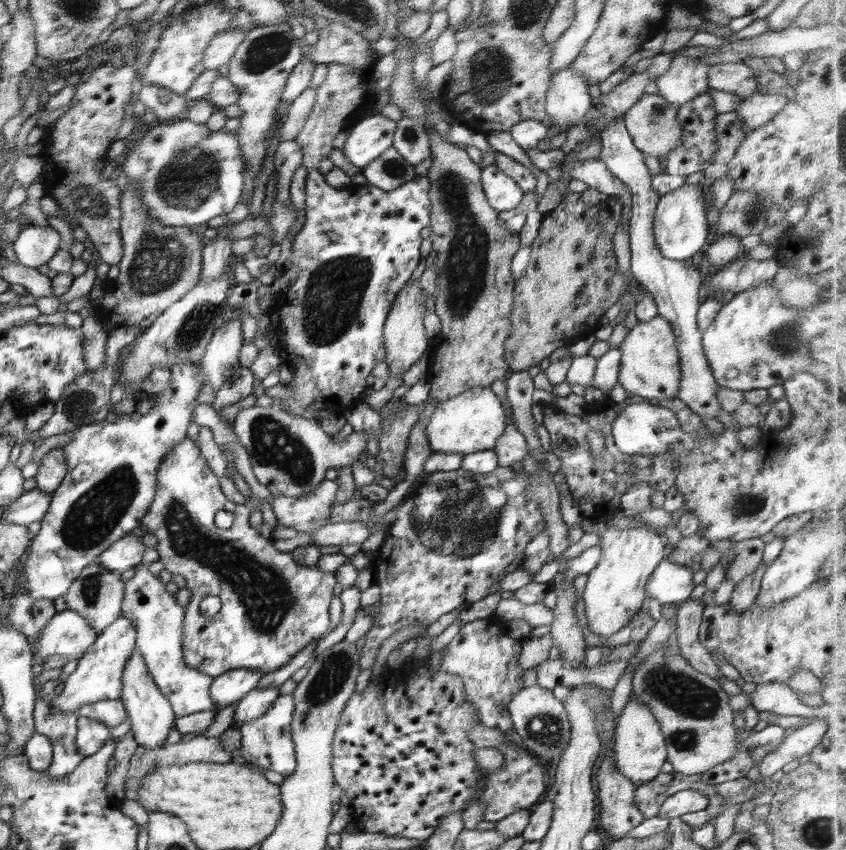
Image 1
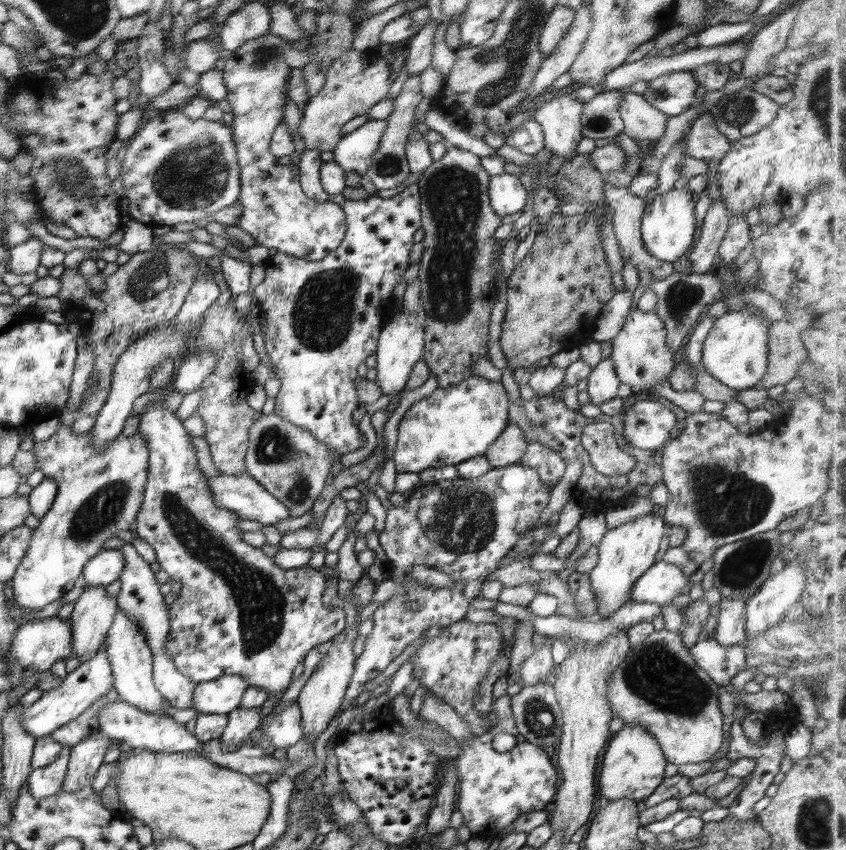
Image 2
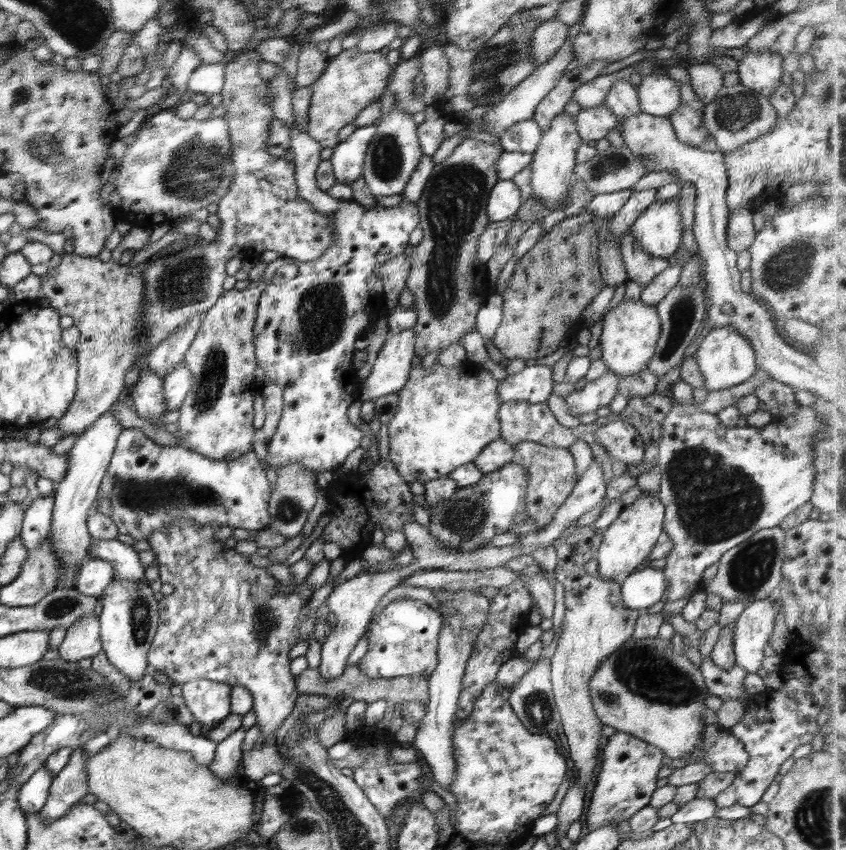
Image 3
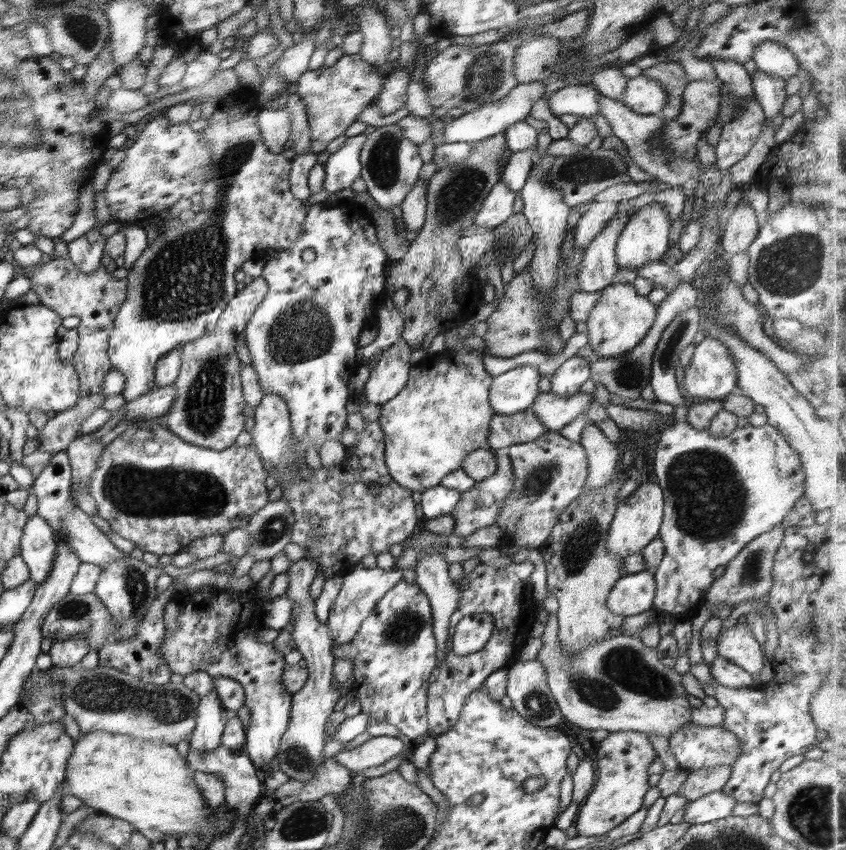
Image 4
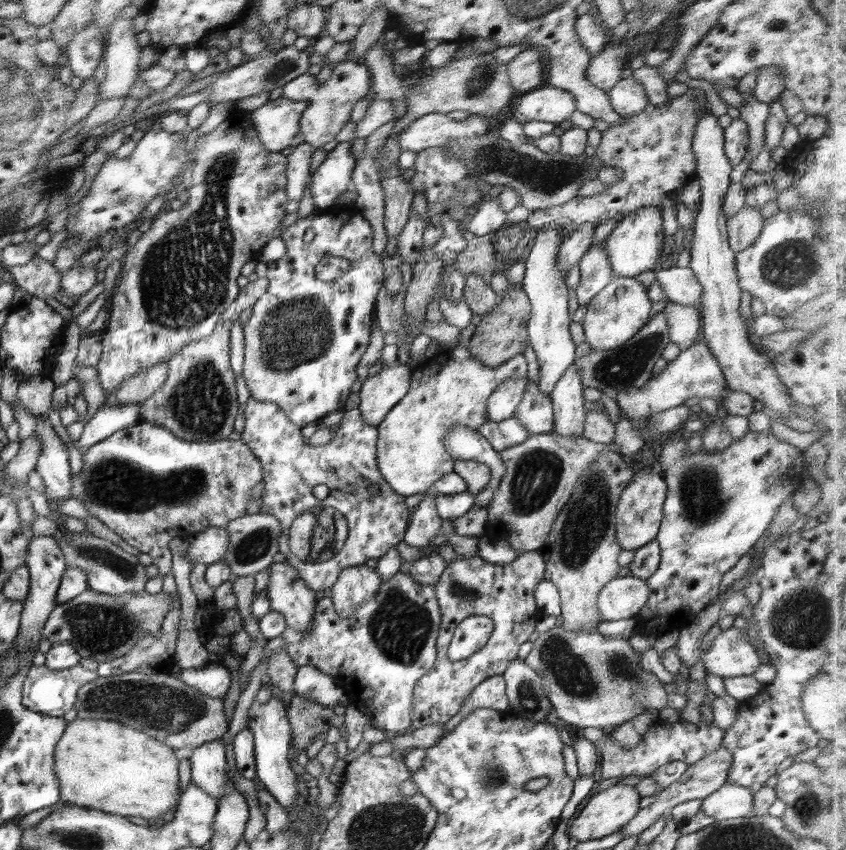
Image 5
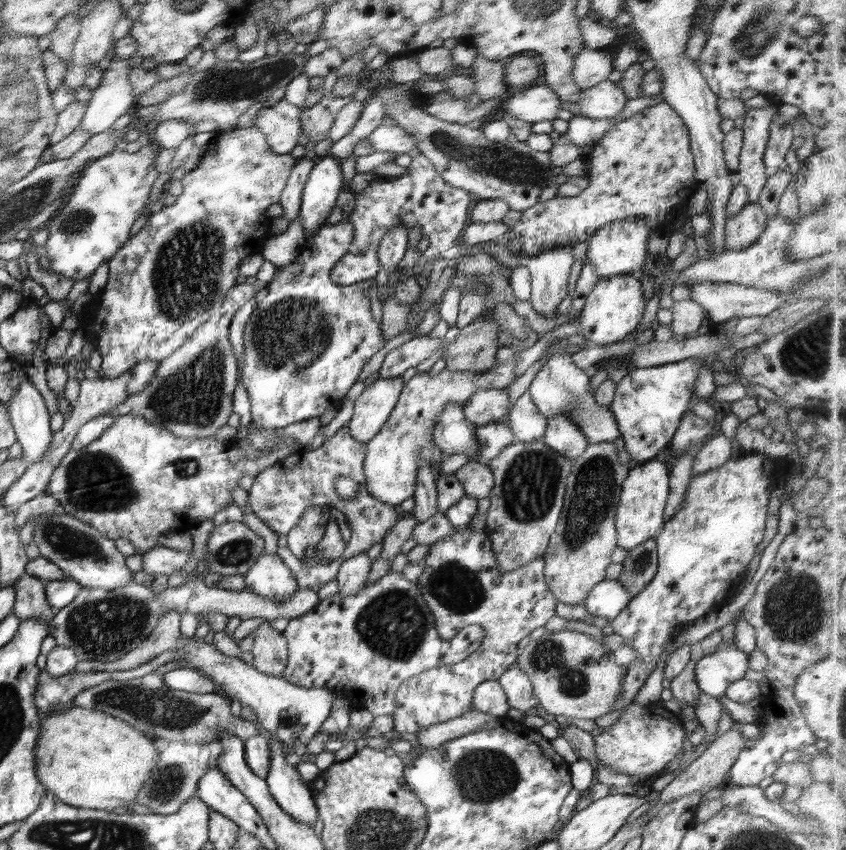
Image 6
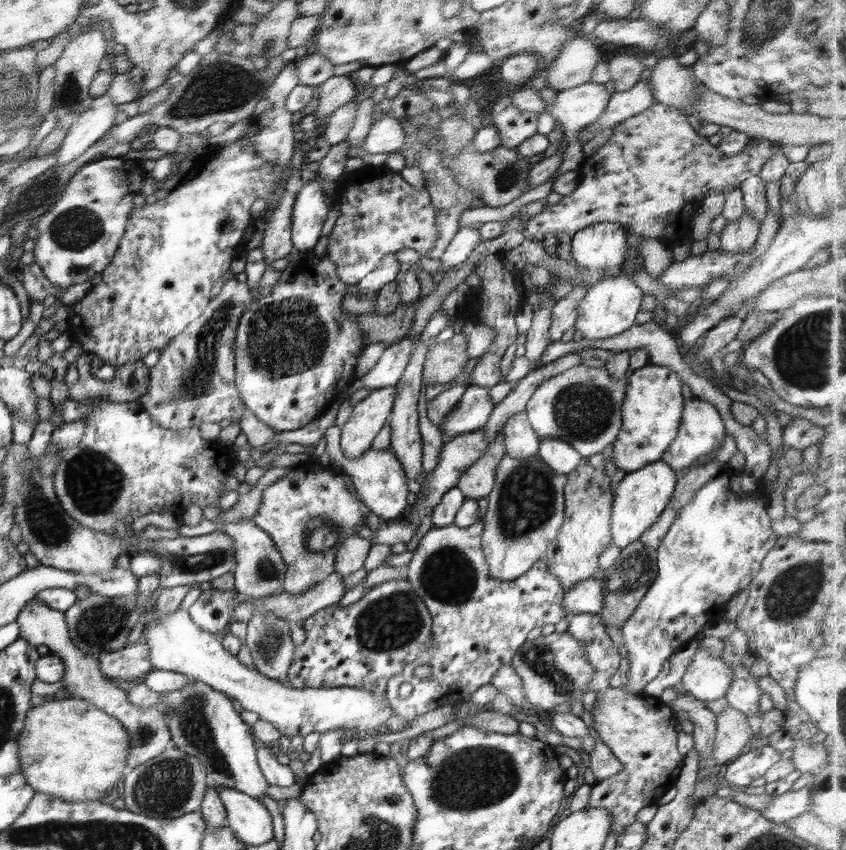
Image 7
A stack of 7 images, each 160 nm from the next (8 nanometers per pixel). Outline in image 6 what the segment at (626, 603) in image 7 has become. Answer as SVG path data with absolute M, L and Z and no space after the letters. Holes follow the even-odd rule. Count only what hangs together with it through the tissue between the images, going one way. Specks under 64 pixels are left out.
M654 539L646 540L638 547L629 550L623 568L617 578L630 596L638 596L657 573L657 545Z

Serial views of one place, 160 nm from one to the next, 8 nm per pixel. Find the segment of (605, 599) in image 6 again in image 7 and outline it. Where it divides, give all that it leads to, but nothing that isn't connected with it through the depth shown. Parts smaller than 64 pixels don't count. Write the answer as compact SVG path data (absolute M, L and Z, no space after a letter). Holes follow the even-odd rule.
M588 579L564 592L562 606L568 616L598 614L602 611L604 590L601 579Z

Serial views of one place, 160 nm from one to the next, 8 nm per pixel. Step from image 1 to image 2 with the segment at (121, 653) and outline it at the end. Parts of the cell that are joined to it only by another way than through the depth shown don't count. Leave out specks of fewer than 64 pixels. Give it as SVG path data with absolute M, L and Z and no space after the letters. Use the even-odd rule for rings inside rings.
M104 644L104 647L99 650L96 656L82 662L75 671L67 674L61 683L46 691L40 697L40 700L27 706L25 713L21 716L22 726L25 726L28 734L32 734L35 739L52 735L52 732L57 728L78 718L87 708L104 698L112 689L112 665Z

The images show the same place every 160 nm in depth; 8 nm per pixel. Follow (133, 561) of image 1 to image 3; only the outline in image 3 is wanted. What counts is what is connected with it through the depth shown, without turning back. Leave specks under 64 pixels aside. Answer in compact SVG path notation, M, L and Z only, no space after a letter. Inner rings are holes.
M88 558L80 566L74 588L85 596L100 598L114 579L114 569L110 561Z

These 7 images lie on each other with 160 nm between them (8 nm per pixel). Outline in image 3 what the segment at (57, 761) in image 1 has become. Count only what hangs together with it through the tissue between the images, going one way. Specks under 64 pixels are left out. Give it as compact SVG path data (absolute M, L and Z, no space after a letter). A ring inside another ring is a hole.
M40 767L21 785L18 804L26 813L40 812L47 801L53 774L48 767Z

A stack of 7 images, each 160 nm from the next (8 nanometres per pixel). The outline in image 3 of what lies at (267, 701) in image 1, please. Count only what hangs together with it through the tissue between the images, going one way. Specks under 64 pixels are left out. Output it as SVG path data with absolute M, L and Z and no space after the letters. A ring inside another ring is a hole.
M242 726L239 729L216 746L214 760L209 763L211 771L221 781L240 780L242 775L240 769L242 743L249 733Z

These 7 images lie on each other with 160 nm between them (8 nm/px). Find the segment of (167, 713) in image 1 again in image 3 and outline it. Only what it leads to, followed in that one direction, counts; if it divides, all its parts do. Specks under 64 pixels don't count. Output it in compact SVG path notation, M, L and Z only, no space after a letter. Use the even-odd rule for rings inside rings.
M115 578L100 596L102 612L100 621L101 647L105 658L113 664L125 678L138 681L146 674L147 654L151 647L159 621L159 602L155 600L150 582L141 580L122 580Z

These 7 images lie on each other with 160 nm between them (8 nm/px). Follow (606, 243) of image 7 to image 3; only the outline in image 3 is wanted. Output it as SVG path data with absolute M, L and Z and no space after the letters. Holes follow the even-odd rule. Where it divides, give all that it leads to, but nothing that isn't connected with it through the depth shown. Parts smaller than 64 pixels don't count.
M679 196L663 201L656 199L633 223L633 239L652 256L670 258L682 245L682 217Z

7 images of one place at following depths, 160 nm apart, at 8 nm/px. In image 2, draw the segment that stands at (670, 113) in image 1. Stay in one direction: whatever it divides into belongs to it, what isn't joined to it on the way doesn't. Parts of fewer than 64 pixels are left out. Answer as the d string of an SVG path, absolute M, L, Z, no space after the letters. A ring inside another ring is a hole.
M623 90L619 113L624 122L624 134L643 148L660 141L666 131L668 116L644 98L644 95Z

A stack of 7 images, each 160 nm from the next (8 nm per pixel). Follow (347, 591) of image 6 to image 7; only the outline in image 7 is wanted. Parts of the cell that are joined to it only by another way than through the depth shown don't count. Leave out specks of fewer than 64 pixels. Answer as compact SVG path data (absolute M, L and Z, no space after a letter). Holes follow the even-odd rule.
M350 535L341 537L335 546L335 571L346 577L356 570L363 570L365 558L373 544L358 535Z

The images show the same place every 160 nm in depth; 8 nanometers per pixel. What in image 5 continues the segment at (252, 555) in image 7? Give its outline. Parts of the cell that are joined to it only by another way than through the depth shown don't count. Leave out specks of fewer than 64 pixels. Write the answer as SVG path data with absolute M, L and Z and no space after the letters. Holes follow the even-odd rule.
M286 561L273 562L268 569L270 578L265 591L270 608L282 613L293 630L307 632L313 626L317 592L308 588L298 569Z

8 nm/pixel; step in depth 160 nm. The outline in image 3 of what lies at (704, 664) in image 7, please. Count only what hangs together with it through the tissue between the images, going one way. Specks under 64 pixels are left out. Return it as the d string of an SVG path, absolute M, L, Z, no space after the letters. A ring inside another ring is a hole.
M776 596L766 600L756 600L744 608L735 621L733 651L735 663L746 672L762 668L764 646L769 644L776 618Z

